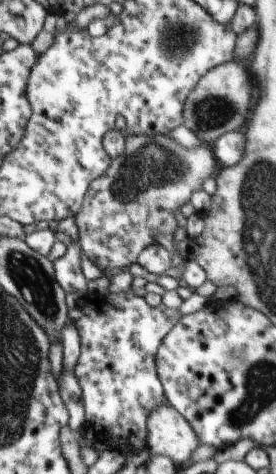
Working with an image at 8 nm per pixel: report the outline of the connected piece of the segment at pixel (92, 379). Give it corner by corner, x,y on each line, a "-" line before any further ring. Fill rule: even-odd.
133,289
127,293
88,293
81,307
81,317
73,320
79,329
81,351
74,373
81,385
81,397
85,407
86,423
83,427
93,429
96,439
107,449
119,451
121,455
148,447
148,419
159,405
168,403
162,381
159,379
155,356
167,333
175,327
182,316
177,308
164,304
151,306
145,298

